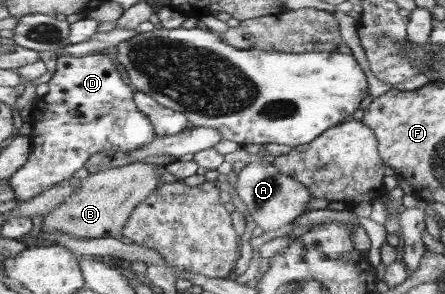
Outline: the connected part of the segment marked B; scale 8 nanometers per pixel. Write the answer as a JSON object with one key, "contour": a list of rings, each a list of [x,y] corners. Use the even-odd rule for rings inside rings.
{"contour":[[[145,162],[90,173],[80,180],[79,189],[67,203],[59,205],[57,209],[43,217],[41,232],[59,231],[90,239],[123,237],[125,225],[131,218],[132,212],[148,200],[163,182],[167,182],[167,179],[169,177],[166,171],[159,174],[153,164],[145,164]]]}

